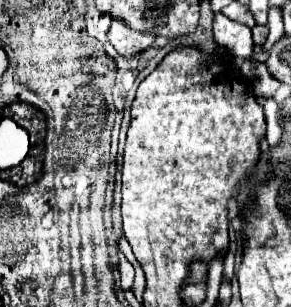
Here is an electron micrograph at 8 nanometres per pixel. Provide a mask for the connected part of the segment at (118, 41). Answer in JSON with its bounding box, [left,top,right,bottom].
[108,21,154,55]

